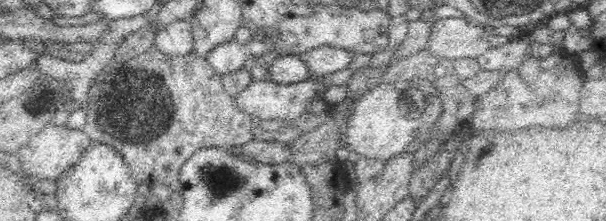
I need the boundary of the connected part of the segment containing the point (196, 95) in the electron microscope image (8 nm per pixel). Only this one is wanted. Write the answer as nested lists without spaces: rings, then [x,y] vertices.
[[[157,46],[146,50],[144,54],[127,62],[113,61],[99,75],[84,107],[87,121],[83,131],[92,141],[111,146],[118,151],[127,164],[132,167],[135,180],[141,184],[172,184],[179,179],[182,164],[202,148],[231,148],[250,142],[260,135],[257,122],[247,112],[235,105],[222,85],[223,76],[215,72],[206,57],[193,51],[184,56],[173,57],[164,54]]]

